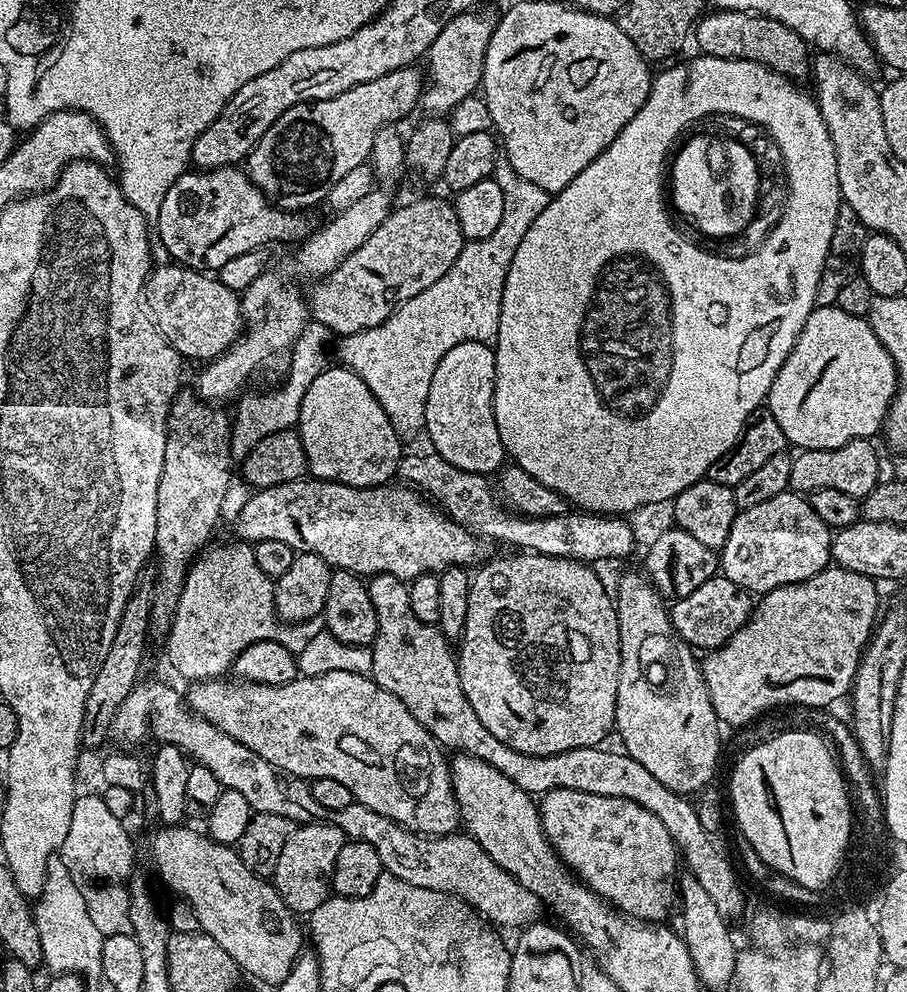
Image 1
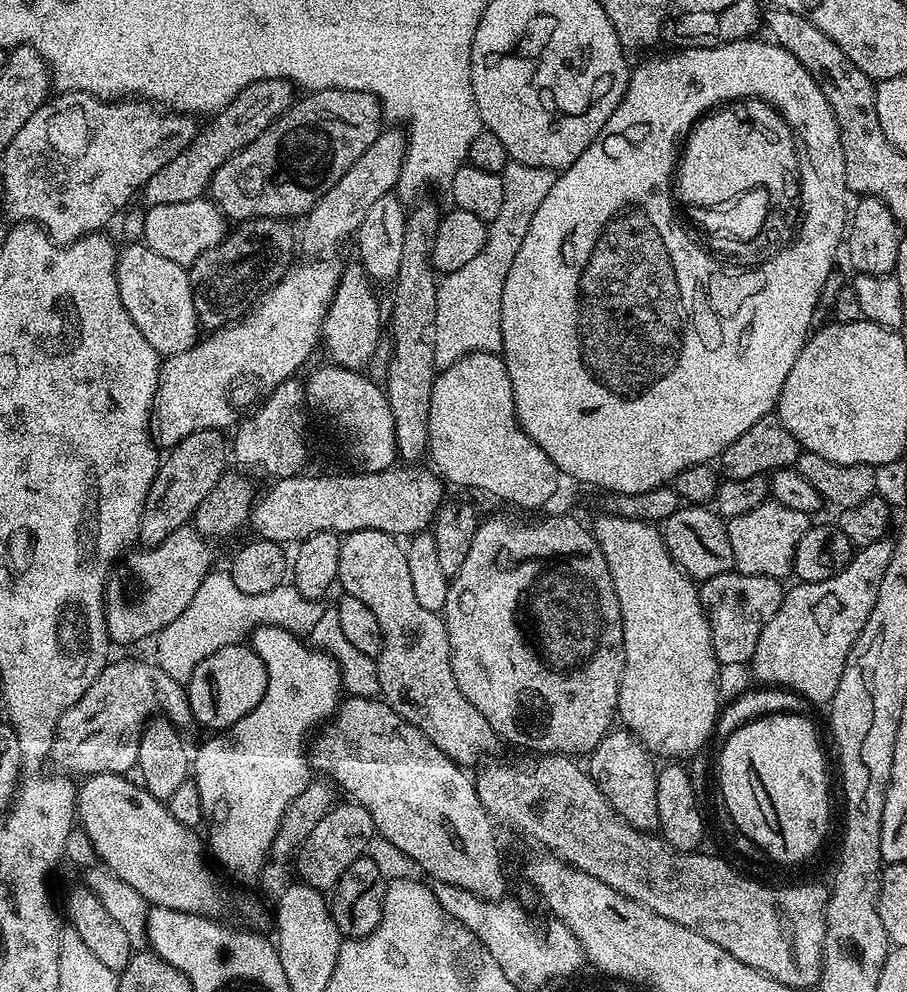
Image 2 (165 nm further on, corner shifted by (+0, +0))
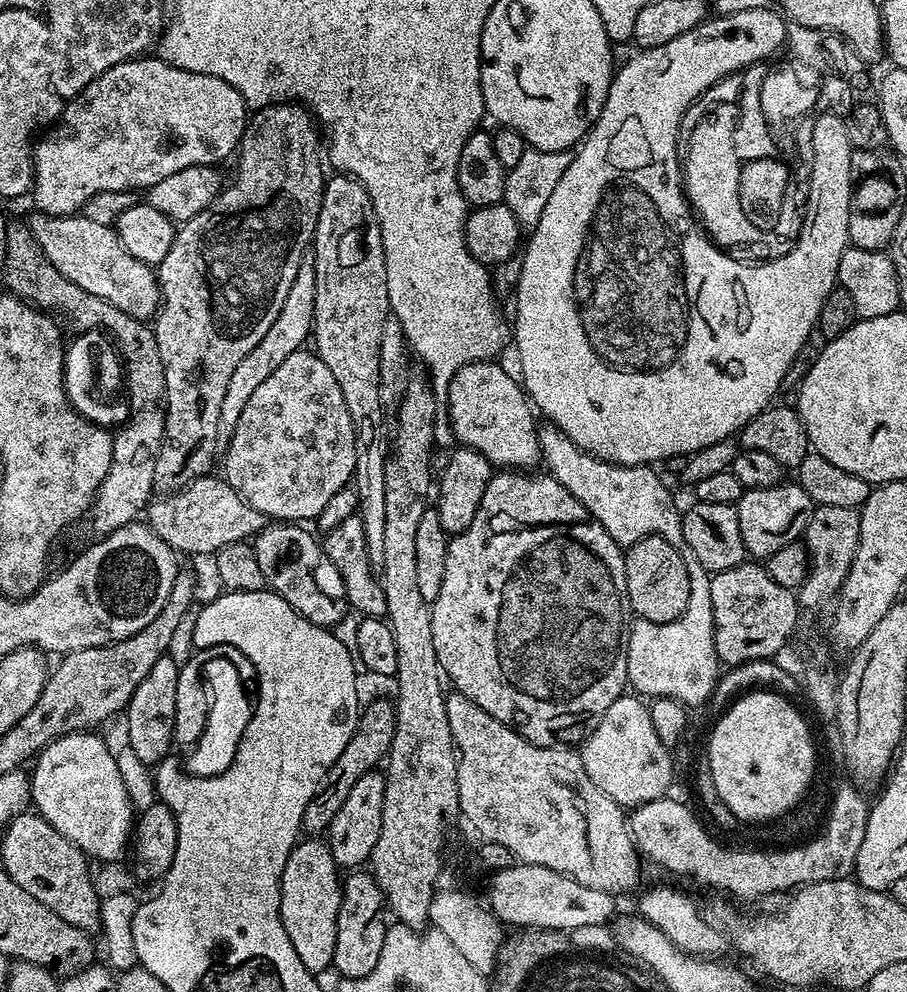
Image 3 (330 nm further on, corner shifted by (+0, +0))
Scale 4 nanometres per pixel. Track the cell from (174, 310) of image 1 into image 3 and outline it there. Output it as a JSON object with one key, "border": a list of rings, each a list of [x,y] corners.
{"border":[[[39,210],[26,220],[28,230],[38,242],[42,254],[74,286],[82,286],[86,294],[94,294],[110,306],[118,306],[126,314],[148,322],[160,306],[160,281],[153,265],[144,264],[131,256],[116,237],[115,227],[98,226],[98,222],[82,214],[75,216],[47,216]]]}

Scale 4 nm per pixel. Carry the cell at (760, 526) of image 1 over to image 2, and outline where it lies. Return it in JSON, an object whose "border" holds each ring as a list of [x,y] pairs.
{"border":[[[765,502],[754,510],[727,521],[727,526],[730,546],[734,549],[732,567],[735,571],[783,581],[784,575],[787,577],[792,571],[794,550],[798,550],[798,541],[810,527],[810,517],[798,514],[798,510],[789,510],[787,506]]]}

